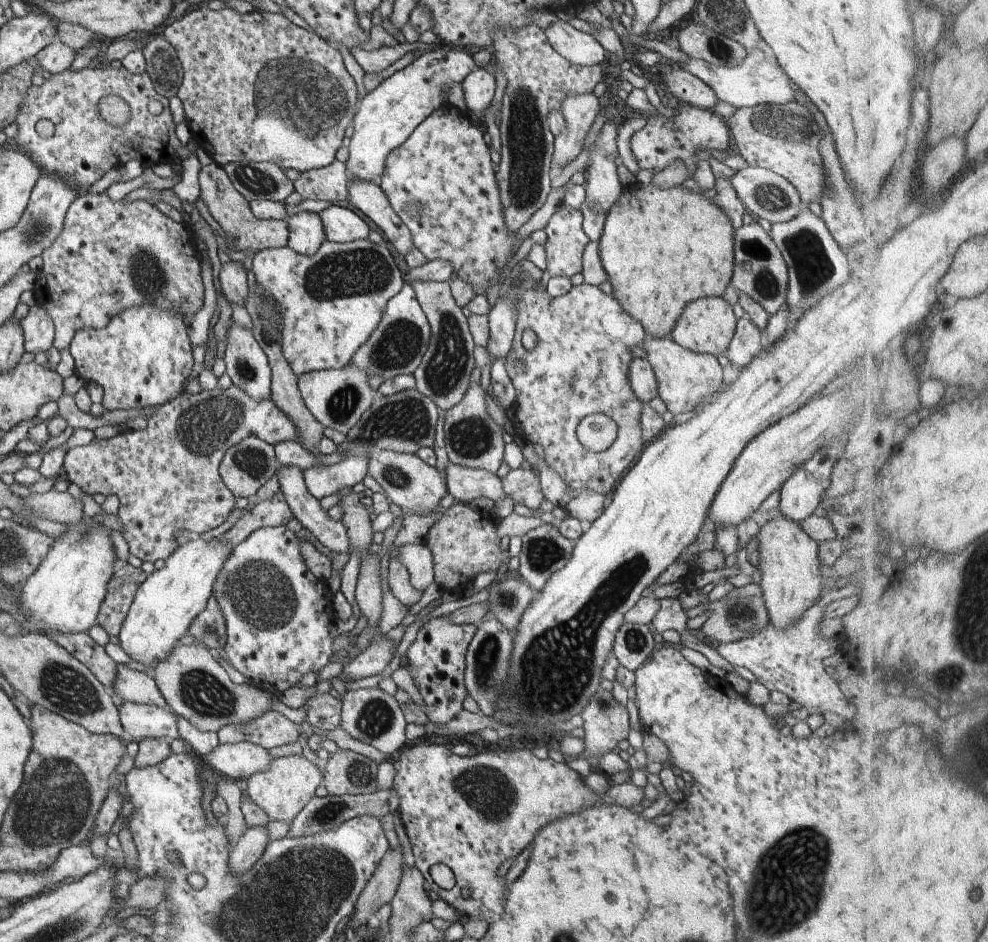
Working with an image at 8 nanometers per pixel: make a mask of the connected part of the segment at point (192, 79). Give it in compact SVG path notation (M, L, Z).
M199 6L194 11L187 10L179 20L175 20L164 28L162 36L175 48L183 66L184 74L177 96L182 101L185 120L190 128L192 139L196 146L203 148L218 165L224 167L228 163L242 160L264 161L274 162L283 171L288 168L296 168L303 173L310 169L324 168L336 160L336 151L342 144L346 127L350 126L356 114L358 91L354 79L344 67L344 61L338 49L327 43L322 37L298 27L281 13L271 13L254 8L251 12L241 14L229 8L213 11L207 6Z

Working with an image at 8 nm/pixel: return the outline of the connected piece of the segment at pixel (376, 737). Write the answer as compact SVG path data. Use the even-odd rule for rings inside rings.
M378 687L349 691L341 701L341 721L339 726L346 730L354 740L374 746L389 759L406 742L407 720L397 700Z

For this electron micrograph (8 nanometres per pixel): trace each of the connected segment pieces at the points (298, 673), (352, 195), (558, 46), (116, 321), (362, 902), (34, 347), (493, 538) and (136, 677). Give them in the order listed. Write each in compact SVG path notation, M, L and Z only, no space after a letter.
M284 525L277 527L264 527L254 531L250 536L248 536L248 538L246 538L246 540L244 540L244 542L238 543L231 550L230 556L228 556L224 561L218 576L215 578L213 586L213 595L218 601L219 609L223 614L226 625L227 641L223 648L224 652L226 652L226 656L228 656L228 664L231 664L234 670L238 670L238 672L244 676L246 683L254 685L259 689L266 689L275 697L279 697L291 686L298 686L302 676L308 674L308 672L314 671L318 676L320 669L328 665L330 662L341 661L343 665L347 665L348 662L350 662L350 658L365 647L363 634L359 636L360 642L357 642L355 645L351 644L350 639L346 638L345 635L334 639L330 637L330 628L332 623L336 620L336 614L332 606L333 594L330 592L325 580L321 580L317 576L314 576L314 574L307 569L306 563L304 562L299 549L299 542L300 539L296 537L292 531L286 529Z
M364 179L350 181L348 199L354 208L384 232L400 254L405 255L414 247L411 232L394 212L384 191L375 183Z
M559 20L545 30L551 47L572 64L589 67L604 62L604 48L587 32L574 28L566 20Z
M138 305L115 314L103 329L84 327L77 331L68 348L75 360L75 375L85 383L96 382L102 386L104 395L101 404L106 410L159 407L181 393L184 380L192 372L194 345L184 329L187 323L189 321L174 310L167 315L165 310L154 305Z
M400 848L389 850L379 862L376 872L359 894L355 902L354 918L358 926L366 924L368 918L374 919L374 913L384 904L390 904L397 891L404 860Z
M40 305L29 308L26 316L20 322L20 326L23 330L23 345L26 352L40 354L53 345L55 326Z
M455 502L449 509L443 510L437 521L430 527L425 540L425 544L433 556L435 581L444 591L462 596L480 573L497 572L503 562L508 562L508 552L502 550L500 541L497 526L490 512L475 509L467 503Z
M122 663L116 664L116 670L117 679L110 692L118 703L118 708L124 701L154 705L163 709L168 707L150 672L130 670Z

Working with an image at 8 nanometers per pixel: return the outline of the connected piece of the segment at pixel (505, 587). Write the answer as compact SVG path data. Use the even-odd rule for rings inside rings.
M514 578L496 584L492 582L489 593L489 614L500 619L510 632L514 632L518 626L524 610L534 598L536 592L527 582L519 582Z

